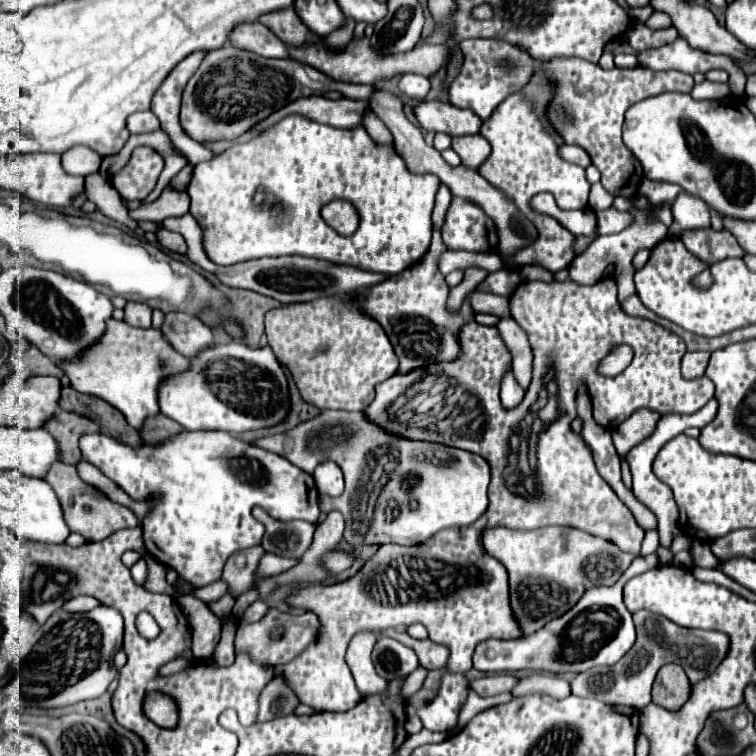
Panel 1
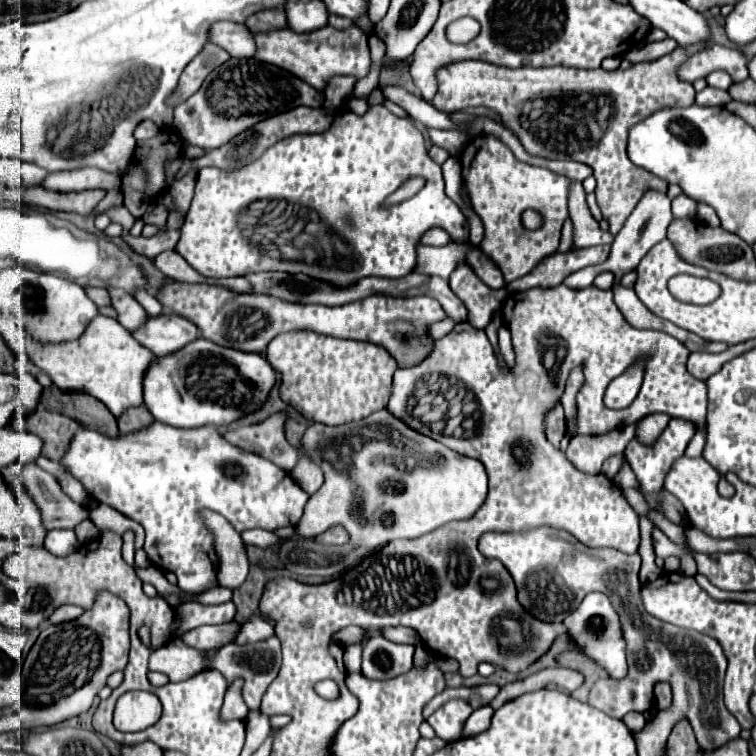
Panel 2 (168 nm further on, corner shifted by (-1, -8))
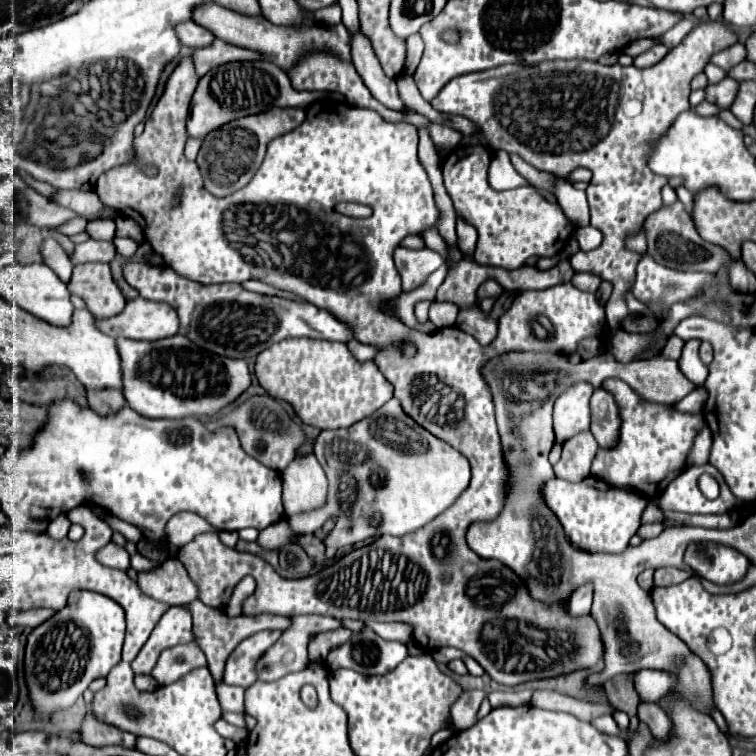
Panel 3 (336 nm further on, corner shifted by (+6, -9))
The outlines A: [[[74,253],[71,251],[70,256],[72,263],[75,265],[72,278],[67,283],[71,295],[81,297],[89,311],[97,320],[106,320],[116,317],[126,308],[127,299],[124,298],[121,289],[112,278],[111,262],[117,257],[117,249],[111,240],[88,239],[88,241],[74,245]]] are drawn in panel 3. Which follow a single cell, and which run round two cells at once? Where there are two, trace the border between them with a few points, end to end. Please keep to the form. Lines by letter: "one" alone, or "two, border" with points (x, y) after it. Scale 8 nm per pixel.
A: two, border (110, 264), (108, 262), (87, 261), (75, 265)

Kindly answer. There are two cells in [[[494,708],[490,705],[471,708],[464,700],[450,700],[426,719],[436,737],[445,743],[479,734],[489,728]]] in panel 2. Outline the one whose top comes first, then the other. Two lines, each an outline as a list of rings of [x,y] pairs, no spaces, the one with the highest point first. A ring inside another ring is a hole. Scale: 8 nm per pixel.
[[[450,700],[426,719],[433,727],[436,737],[445,743],[462,738],[465,723],[474,711],[464,700]]]
[[[490,705],[482,706],[481,708],[474,709],[471,716],[465,723],[462,737],[470,737],[479,734],[489,728],[493,717],[494,708]]]

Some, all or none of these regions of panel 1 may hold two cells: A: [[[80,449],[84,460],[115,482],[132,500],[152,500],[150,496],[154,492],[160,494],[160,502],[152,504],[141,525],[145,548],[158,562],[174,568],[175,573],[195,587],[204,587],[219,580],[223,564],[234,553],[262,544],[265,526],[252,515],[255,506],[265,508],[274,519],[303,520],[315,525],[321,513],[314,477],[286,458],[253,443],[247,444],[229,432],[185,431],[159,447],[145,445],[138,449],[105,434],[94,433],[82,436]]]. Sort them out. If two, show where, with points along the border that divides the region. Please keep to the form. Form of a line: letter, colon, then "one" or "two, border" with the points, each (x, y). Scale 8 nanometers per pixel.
A: one

